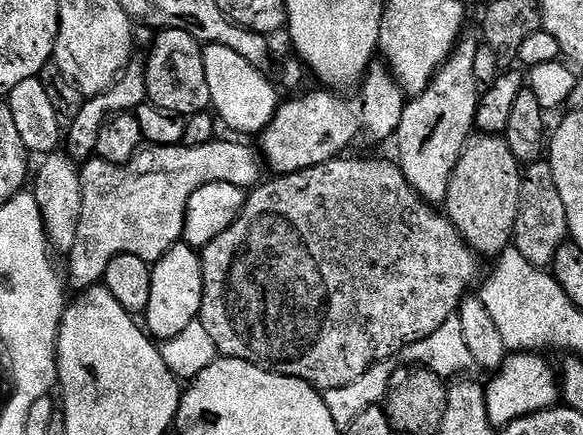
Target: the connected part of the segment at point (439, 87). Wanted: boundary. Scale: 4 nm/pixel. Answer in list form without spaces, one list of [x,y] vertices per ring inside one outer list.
[[[464,36],[452,55],[440,66],[427,89],[419,96],[412,96],[401,115],[397,164],[403,170],[405,179],[409,179],[409,183],[432,207],[446,202],[449,179],[461,159],[463,148],[473,136],[481,96],[477,79],[473,79],[473,62],[480,44],[478,36]]]

